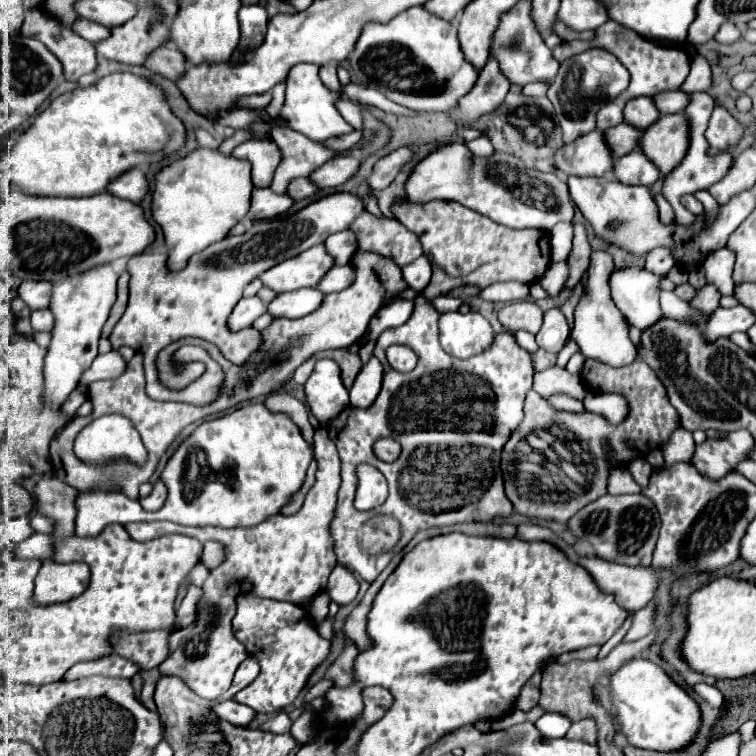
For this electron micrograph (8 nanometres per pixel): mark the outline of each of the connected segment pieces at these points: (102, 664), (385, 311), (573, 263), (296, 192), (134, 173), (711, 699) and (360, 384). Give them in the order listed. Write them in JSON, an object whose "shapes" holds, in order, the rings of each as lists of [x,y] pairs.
{"shapes":[[[[106,655],[102,659],[96,661],[86,661],[86,663],[78,663],[74,665],[64,679],[80,679],[80,677],[90,677],[90,675],[108,675],[108,677],[128,677],[132,679],[138,673],[136,663],[130,663],[124,657],[118,655]]],[[[396,301],[396,303],[388,305],[388,307],[382,307],[376,313],[376,319],[372,319],[372,323],[368,327],[368,339],[378,339],[378,335],[382,331],[406,323],[412,309],[414,309],[412,301]]],[[[574,225],[574,241],[572,241],[572,251],[570,251],[570,257],[568,257],[568,263],[570,263],[570,279],[566,283],[566,287],[574,287],[582,273],[588,269],[588,263],[590,263],[590,253],[592,253],[592,247],[588,243],[588,235],[586,235],[586,229],[584,225]]],[[[294,179],[288,185],[288,195],[294,195],[296,201],[306,199],[306,197],[312,197],[316,191],[318,191],[318,187],[310,179]]],[[[132,169],[124,175],[120,175],[118,179],[114,179],[108,189],[108,193],[116,195],[116,197],[122,197],[122,199],[130,199],[134,203],[140,203],[146,193],[150,191],[150,185],[148,185],[148,179],[144,175],[144,171],[140,169]]],[[[698,683],[698,685],[694,687],[694,691],[696,691],[702,699],[706,699],[712,707],[722,707],[722,703],[724,703],[722,693],[720,693],[714,685],[708,685],[708,683]]],[[[372,357],[362,367],[362,371],[358,373],[358,379],[354,381],[354,387],[350,391],[354,407],[370,407],[374,403],[374,399],[378,397],[380,387],[382,387],[382,373],[384,373],[384,369],[376,357]]]]}

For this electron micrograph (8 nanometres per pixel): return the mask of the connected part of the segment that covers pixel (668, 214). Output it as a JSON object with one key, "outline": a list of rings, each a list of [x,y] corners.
{"outline":[[[662,195],[657,196],[655,201],[659,209],[659,217],[661,222],[664,224],[671,223],[674,220],[674,212],[671,205]]]}

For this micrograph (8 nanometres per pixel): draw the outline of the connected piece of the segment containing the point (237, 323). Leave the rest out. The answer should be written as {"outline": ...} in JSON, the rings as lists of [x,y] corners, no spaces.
{"outline":[[[244,297],[240,299],[240,303],[234,307],[230,319],[228,319],[228,327],[232,331],[240,331],[244,327],[250,327],[260,315],[266,313],[266,303],[260,297]]]}

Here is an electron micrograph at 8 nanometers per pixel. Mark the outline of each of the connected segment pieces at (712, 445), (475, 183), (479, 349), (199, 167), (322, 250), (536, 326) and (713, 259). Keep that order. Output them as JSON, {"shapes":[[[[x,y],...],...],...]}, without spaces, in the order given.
{"shapes":[[[[732,431],[726,433],[726,439],[706,439],[706,443],[696,445],[692,463],[702,475],[716,479],[736,471],[736,465],[748,459],[752,447],[754,439],[748,431]]],[[[464,141],[442,145],[414,165],[406,183],[406,199],[412,203],[454,201],[492,221],[512,229],[542,229],[550,231],[560,221],[572,221],[574,205],[568,195],[568,185],[552,173],[542,173],[522,163],[510,153],[492,153],[490,157],[474,157]]],[[[476,311],[470,313],[442,313],[440,317],[440,343],[444,351],[458,359],[468,359],[484,353],[494,343],[492,325]]],[[[196,149],[158,173],[152,215],[164,229],[168,267],[172,271],[182,269],[196,251],[224,239],[226,233],[246,217],[254,189],[250,171],[248,161],[226,157],[212,149]]],[[[318,243],[308,251],[268,269],[264,275],[260,275],[260,279],[272,291],[288,293],[302,287],[316,287],[316,283],[320,283],[320,279],[332,267],[334,267],[334,257],[328,255],[324,243]]],[[[514,301],[504,305],[504,309],[498,313],[498,319],[512,331],[526,329],[536,335],[542,327],[542,315],[544,311],[534,301]]],[[[726,247],[708,253],[706,259],[704,259],[704,263],[702,263],[704,269],[706,269],[708,283],[716,283],[720,287],[722,295],[734,295],[732,263],[734,263],[732,251],[728,251]]]]}

